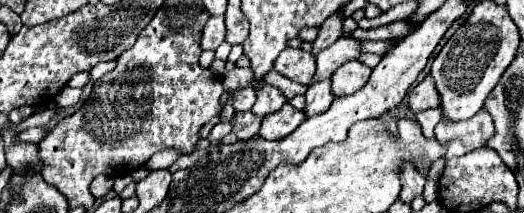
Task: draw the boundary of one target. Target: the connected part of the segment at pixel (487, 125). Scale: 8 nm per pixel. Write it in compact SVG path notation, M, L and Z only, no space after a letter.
M479 110L473 118L463 122L439 122L435 126L435 138L447 146L443 154L445 160L487 146L487 140L493 134L493 118L487 114L487 110Z

